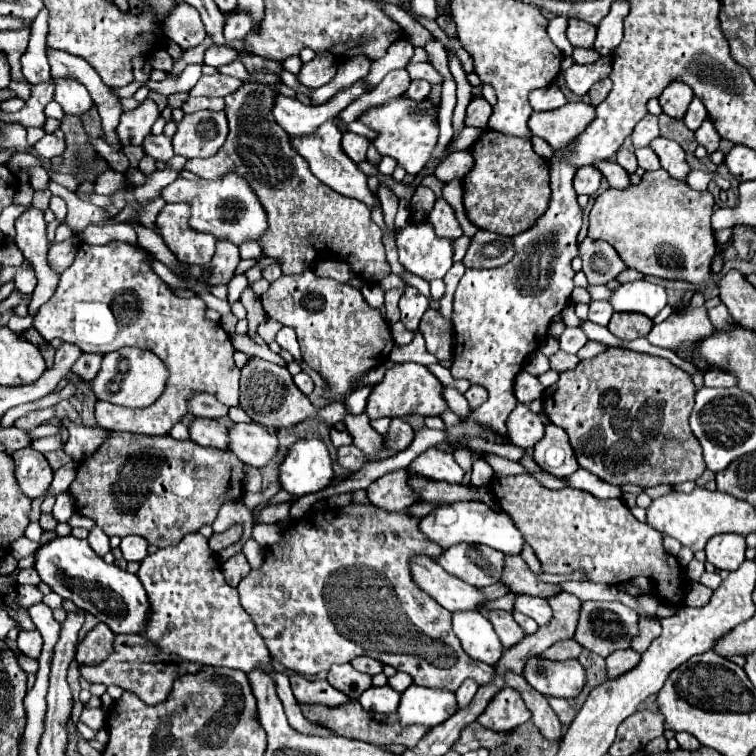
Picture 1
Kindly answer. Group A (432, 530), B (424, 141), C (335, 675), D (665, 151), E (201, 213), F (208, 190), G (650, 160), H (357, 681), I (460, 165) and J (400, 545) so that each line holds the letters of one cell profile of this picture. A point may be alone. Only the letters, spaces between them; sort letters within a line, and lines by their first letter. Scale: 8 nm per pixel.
A
B
C H
D
E F
G
I
J

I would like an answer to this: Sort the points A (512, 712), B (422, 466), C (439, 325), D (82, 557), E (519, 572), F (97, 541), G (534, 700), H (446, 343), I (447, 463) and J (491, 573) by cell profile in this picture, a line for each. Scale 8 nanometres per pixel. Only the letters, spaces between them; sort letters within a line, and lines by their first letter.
A
B I
C H
D
E
F
G
J

